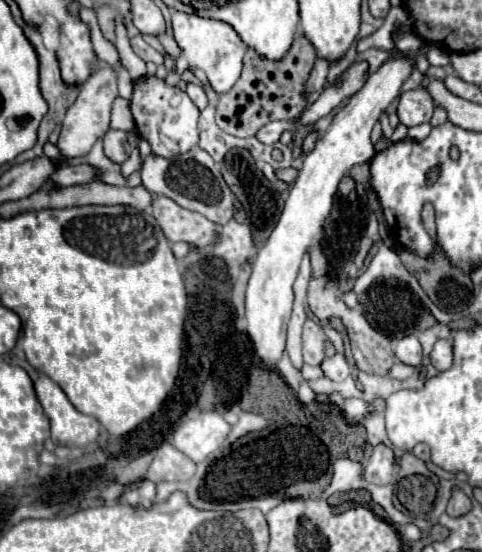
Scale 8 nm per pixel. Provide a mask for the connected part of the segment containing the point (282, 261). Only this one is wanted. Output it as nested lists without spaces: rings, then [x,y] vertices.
[[[395,55],[393,59],[383,63],[377,73],[371,73],[363,89],[355,93],[347,101],[347,105],[339,109],[331,125],[315,143],[315,149],[305,157],[303,169],[291,187],[289,199],[285,201],[283,215],[275,231],[271,233],[271,237],[255,257],[253,273],[249,277],[249,287],[247,287],[247,299],[245,299],[247,333],[251,337],[255,355],[261,359],[263,367],[267,369],[275,369],[277,361],[281,361],[285,353],[285,335],[287,335],[287,323],[289,323],[291,305],[293,305],[293,283],[297,279],[301,259],[307,247],[311,245],[311,241],[317,235],[321,235],[321,225],[331,211],[333,195],[343,175],[353,165],[365,163],[375,155],[373,143],[369,139],[371,129],[377,123],[379,115],[399,95],[403,81],[411,73],[411,65],[413,65],[413,57]]]

